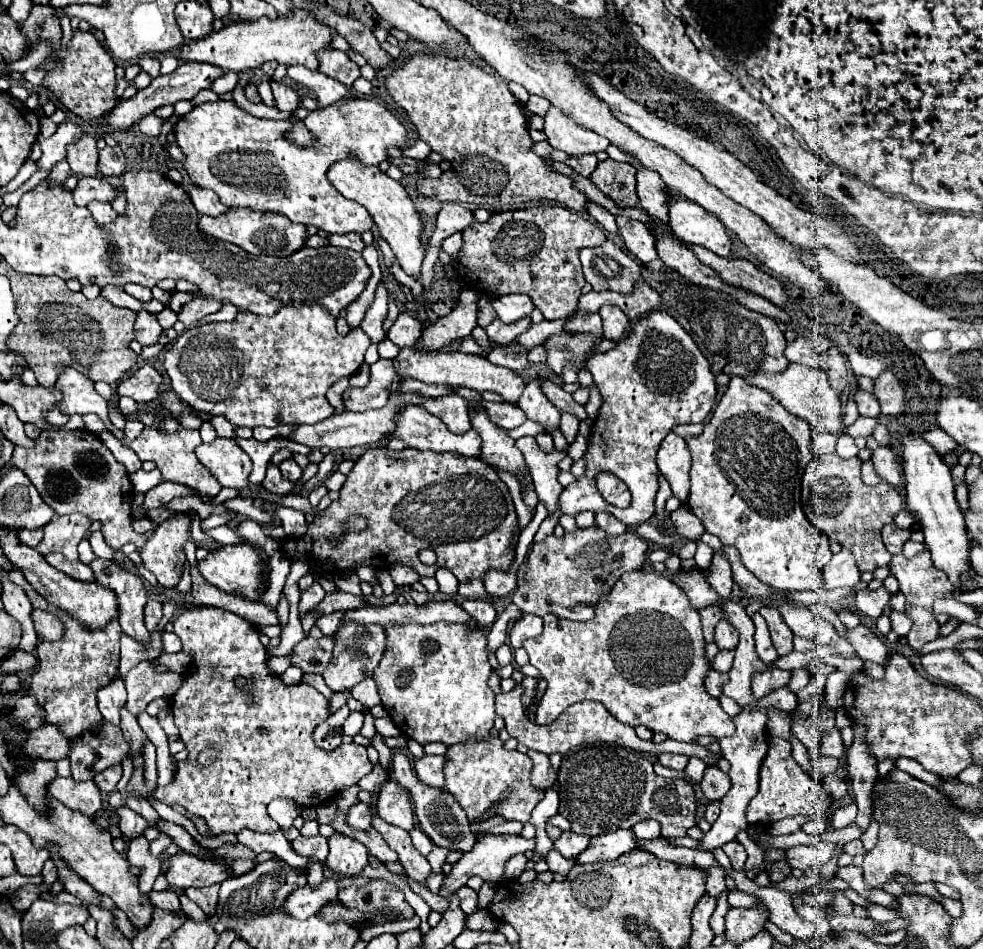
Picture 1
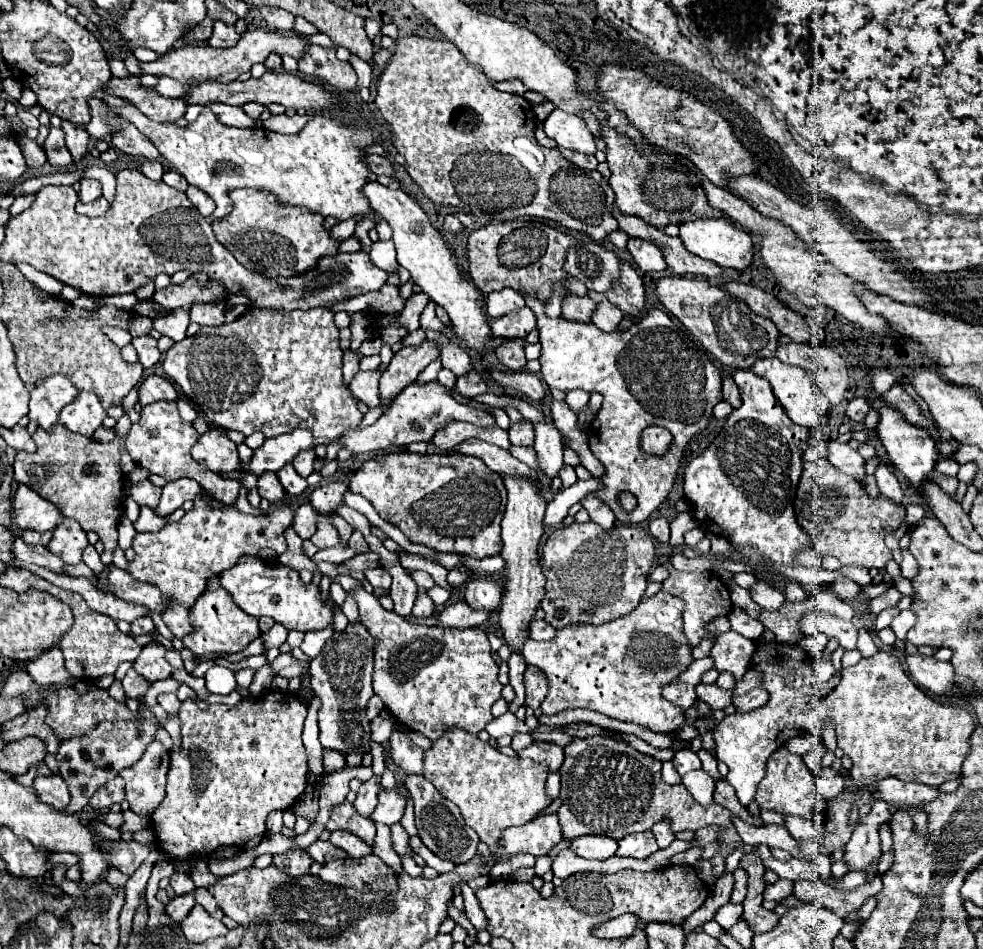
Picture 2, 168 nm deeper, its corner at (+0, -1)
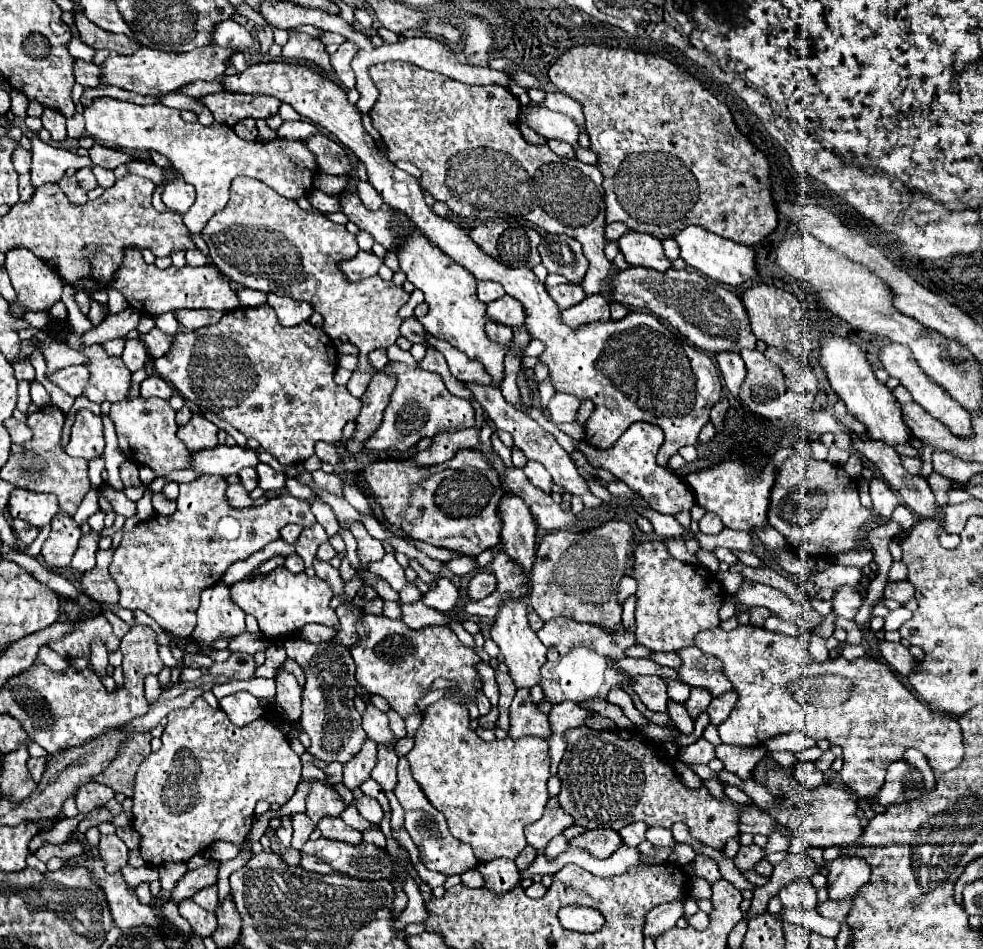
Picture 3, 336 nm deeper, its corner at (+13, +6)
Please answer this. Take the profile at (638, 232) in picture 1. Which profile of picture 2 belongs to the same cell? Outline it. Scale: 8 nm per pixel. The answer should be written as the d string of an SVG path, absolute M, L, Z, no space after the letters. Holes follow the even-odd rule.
M629 238L627 250L629 250L629 254L633 256L633 260L637 262L637 266L643 272L659 272L659 270L665 270L667 268L661 250L655 244L651 244L649 240Z

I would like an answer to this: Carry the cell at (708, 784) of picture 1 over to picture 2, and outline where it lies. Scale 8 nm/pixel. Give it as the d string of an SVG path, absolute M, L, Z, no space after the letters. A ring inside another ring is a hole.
M725 778L717 780L717 784L715 784L715 792L713 792L713 798L715 798L717 804L725 806L731 814L739 816L739 818L745 820L747 824L753 824L753 826L759 826L759 824L761 824L761 818L753 818L747 810L743 810L743 806L739 804L739 800L737 800L737 796L735 796L735 788L733 788L731 784L727 784Z

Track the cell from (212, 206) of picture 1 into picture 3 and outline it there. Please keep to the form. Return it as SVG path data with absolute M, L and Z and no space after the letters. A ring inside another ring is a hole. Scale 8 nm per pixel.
M182 177L168 181L162 191L164 205L176 213L182 213L182 215L194 205L194 197L196 197L194 187L190 187Z

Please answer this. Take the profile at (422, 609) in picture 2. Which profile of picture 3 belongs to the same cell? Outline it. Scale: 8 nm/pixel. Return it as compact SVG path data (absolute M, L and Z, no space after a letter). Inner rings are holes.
M422 601L418 603L410 603L410 605L402 605L402 621L410 627L410 629L424 629L430 625L448 625L450 617L426 607Z

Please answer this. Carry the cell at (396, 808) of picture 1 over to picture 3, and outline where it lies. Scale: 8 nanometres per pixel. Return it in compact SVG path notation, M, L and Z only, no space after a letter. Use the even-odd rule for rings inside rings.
M360 797L360 799L356 799L356 809L358 809L358 813L366 819L366 821L370 821L370 823L374 823L374 825L378 825L380 823L380 819L384 817L384 811L382 811L382 807L380 807L380 803L376 801L376 799L372 799L372 797Z

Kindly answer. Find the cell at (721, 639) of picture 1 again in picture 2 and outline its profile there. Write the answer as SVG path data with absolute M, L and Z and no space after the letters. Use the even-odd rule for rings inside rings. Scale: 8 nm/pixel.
M729 630L721 634L711 650L711 658L715 660L715 670L719 672L731 672L735 680L741 680L741 676L751 666L751 656L755 654L755 644L751 640L745 640L741 634Z

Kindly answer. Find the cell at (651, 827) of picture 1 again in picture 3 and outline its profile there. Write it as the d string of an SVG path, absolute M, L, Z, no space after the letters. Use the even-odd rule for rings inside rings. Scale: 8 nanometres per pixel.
M650 827L646 833L646 839L656 847L674 847L676 845L672 831L664 829L664 827Z

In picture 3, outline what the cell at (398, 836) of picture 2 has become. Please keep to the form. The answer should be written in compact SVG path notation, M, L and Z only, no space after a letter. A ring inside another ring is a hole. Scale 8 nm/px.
M368 779L368 781L364 781L364 783L360 785L360 789L364 795L370 795L370 797L378 799L378 801L380 801L380 805L382 805L382 809L384 809L384 813L390 813L388 799L386 799L386 795L384 795L382 787L380 787L380 785L378 785L374 779Z

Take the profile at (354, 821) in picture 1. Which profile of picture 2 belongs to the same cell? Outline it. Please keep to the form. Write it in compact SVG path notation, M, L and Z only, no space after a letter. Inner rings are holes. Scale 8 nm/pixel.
M371 778L371 780L367 780L367 782L363 782L363 786L359 788L359 792L357 792L357 798L355 798L355 802L353 802L353 806L355 806L355 810L361 814L361 816L371 816L371 812L375 810L375 806L377 806L377 792L379 792L379 788L377 788L377 782L379 782L379 778Z

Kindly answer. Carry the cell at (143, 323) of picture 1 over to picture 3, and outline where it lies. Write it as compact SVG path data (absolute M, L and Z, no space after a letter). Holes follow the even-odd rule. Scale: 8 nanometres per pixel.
M134 339L134 341L126 341L126 347L124 347L124 353L122 353L122 361L124 365L136 373L138 369L142 369L146 365L146 349L142 345L140 339Z

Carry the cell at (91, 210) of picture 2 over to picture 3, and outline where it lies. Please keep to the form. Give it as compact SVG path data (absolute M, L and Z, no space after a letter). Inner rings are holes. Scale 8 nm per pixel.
M66 175L60 177L60 179L58 179L58 187L60 187L62 193L64 193L72 203L76 203L76 205L82 205L82 203L88 201L86 191L84 191L82 187L78 187L76 177L66 177Z

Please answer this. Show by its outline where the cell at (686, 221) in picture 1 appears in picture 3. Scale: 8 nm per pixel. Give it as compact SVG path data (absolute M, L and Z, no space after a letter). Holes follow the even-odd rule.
M686 227L684 231L680 231L676 237L676 243L680 245L680 257L694 267L696 271L700 271L702 275L710 277L716 283L724 283L730 287L740 287L742 283L750 281L756 277L756 265L754 265L754 249L728 241L720 235L714 235L702 227Z

